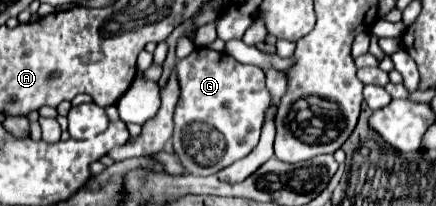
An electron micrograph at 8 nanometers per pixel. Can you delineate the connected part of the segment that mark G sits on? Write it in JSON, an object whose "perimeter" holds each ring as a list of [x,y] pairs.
{"perimeter":[[[195,48],[187,58],[179,60],[175,70],[181,94],[173,116],[173,150],[183,168],[195,176],[209,176],[247,156],[259,142],[263,112],[271,104],[263,84],[263,70],[207,48]]]}

